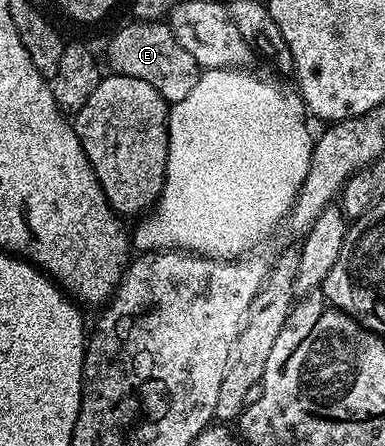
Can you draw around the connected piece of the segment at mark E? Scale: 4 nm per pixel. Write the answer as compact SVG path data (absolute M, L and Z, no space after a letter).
M141 19L140 24L128 24L108 44L108 64L118 76L138 78L142 82L150 82L154 90L169 105L184 100L190 90L200 80L200 65L190 58L189 52L174 38L171 28L164 22L153 22Z

